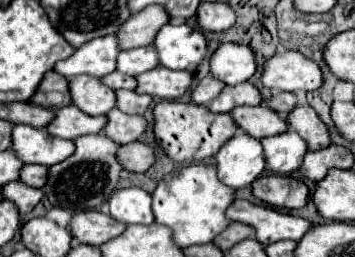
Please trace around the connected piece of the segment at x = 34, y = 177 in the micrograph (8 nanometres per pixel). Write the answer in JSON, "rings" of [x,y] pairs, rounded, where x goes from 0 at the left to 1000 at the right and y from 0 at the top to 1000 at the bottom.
{"rings":[[[65,642],[54,704],[82,728],[121,728],[132,704],[132,650],[127,642]]]}

